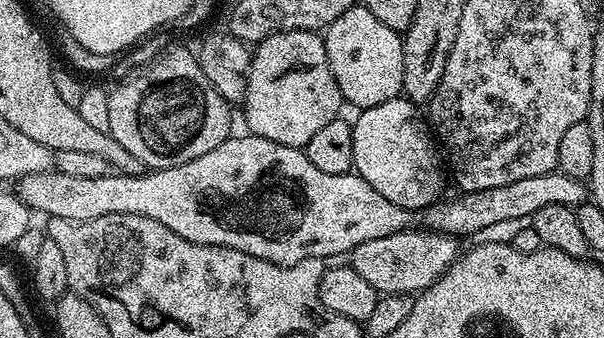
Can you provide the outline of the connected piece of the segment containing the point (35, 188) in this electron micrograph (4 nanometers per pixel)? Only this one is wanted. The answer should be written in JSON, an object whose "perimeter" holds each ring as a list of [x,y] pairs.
{"perimeter":[[[237,135],[224,140],[216,145],[216,149],[203,153],[201,157],[184,161],[184,165],[150,169],[141,175],[108,173],[104,177],[68,177],[57,169],[26,175],[17,180],[16,194],[22,198],[24,205],[30,207],[31,212],[38,214],[39,211],[50,219],[64,217],[68,221],[79,223],[105,215],[152,217],[152,221],[160,221],[160,225],[168,225],[172,233],[184,237],[184,241],[192,241],[196,245],[231,247],[240,253],[248,253],[252,257],[260,257],[264,261],[272,261],[285,267],[296,265],[305,259],[326,261],[329,260],[329,255],[345,256],[354,251],[356,245],[364,245],[364,241],[376,241],[376,237],[392,237],[392,233],[411,229],[438,231],[442,235],[455,237],[481,236],[489,227],[495,227],[504,221],[529,220],[548,205],[575,208],[588,199],[588,187],[583,180],[573,179],[555,169],[540,173],[540,177],[524,177],[524,181],[512,181],[512,185],[496,185],[496,189],[458,193],[451,203],[439,201],[426,208],[410,210],[394,205],[392,201],[382,197],[368,181],[355,173],[323,173],[316,169],[316,165],[312,165],[312,161],[308,161],[305,150],[280,145],[259,135]]]}

